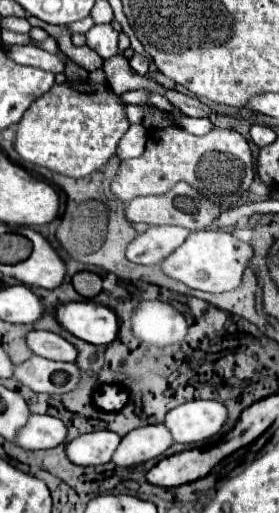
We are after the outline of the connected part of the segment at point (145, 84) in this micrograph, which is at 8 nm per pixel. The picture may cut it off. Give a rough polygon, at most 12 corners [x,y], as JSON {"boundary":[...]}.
{"boundary":[[120,54],[104,60],[110,88],[120,96],[148,90],[178,98],[150,76],[134,72]]}

